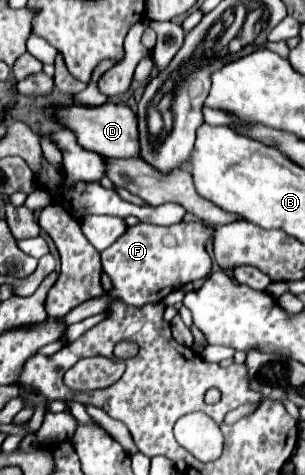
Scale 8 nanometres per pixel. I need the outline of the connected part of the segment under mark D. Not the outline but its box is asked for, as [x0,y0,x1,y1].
[59,104,139,158]

